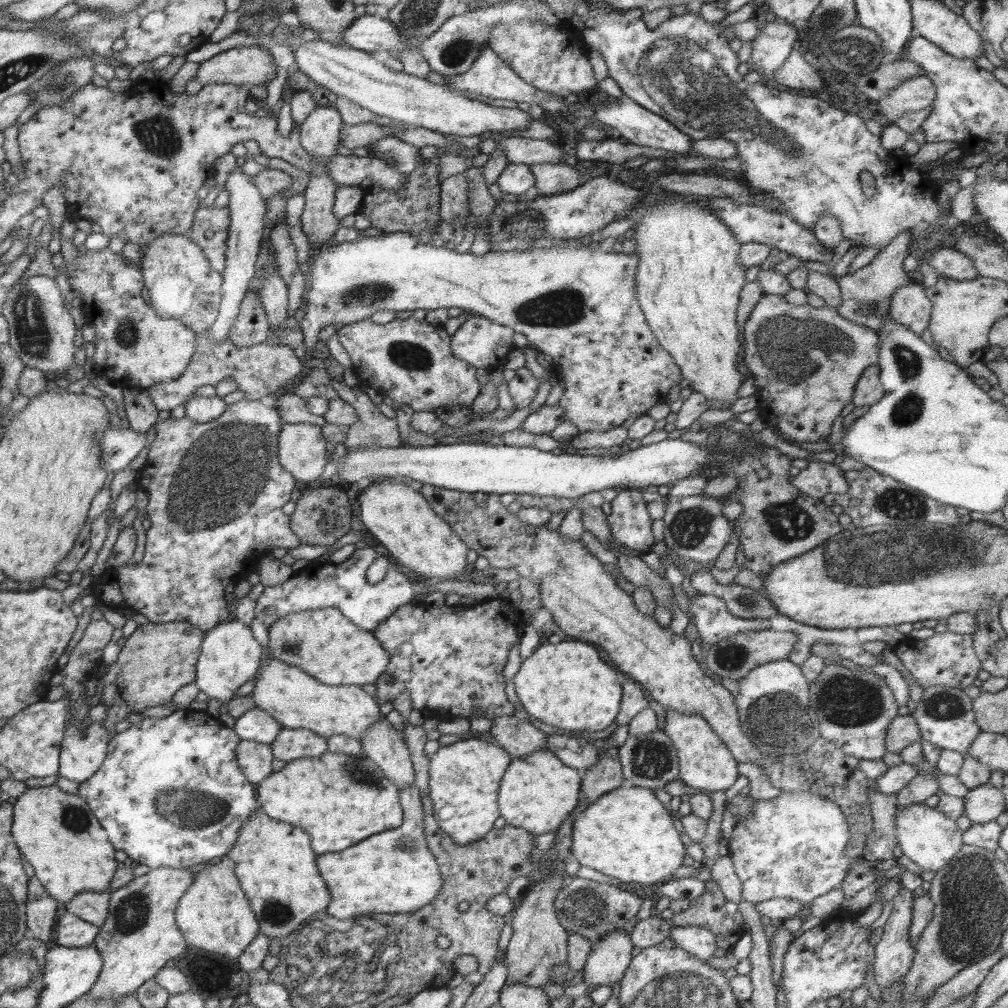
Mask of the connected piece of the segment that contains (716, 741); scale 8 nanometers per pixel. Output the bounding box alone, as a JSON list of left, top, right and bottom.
[664,711,738,792]

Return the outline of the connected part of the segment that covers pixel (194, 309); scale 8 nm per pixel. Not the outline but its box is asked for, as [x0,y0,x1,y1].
[142,234,223,333]

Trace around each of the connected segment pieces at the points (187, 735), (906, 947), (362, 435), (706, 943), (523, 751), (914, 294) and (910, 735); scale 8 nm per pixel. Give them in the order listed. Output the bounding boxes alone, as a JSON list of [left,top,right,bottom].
[[77,705,260,869],[874,886,915,989],[331,379,406,451],[669,926,717,960],[489,715,548,758],[889,282,933,337],[885,715,922,755]]

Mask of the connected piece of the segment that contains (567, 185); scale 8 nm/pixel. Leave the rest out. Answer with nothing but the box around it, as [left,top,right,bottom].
[529,164,582,195]

